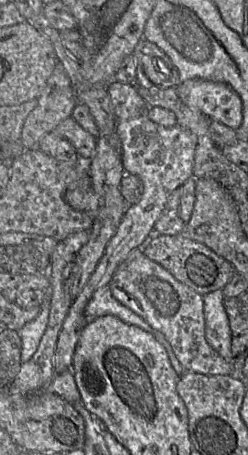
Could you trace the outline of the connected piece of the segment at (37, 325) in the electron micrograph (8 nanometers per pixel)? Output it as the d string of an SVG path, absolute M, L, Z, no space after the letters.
M51 288L45 291L45 293L45 298L39 306L40 311L36 318L17 330L22 342L22 363L28 361L36 352L48 324L51 306Z

